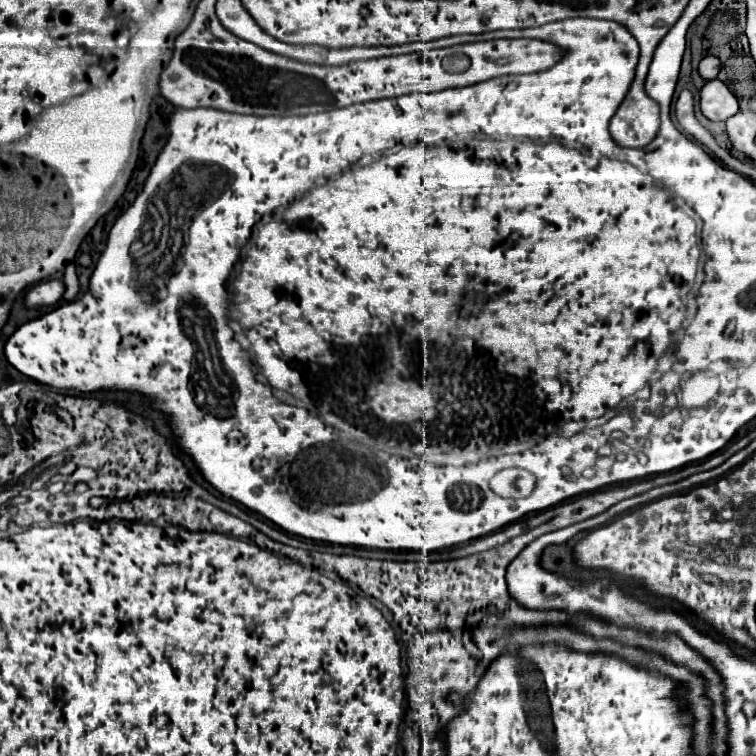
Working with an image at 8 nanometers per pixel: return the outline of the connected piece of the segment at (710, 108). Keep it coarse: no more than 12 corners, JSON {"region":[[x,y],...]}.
{"region":[[708,80],[700,110],[724,122],[738,112],[738,100],[724,82]]}

